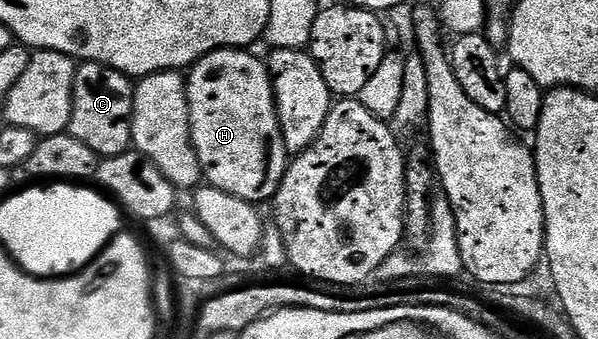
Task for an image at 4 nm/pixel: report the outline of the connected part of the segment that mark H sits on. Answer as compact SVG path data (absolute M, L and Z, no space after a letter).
M218 48L201 57L186 73L187 105L191 119L191 145L199 159L203 180L225 194L233 194L250 204L270 201L287 173L289 153L279 129L275 109L275 91L271 88L271 73L266 63L254 56L254 51L241 48Z

